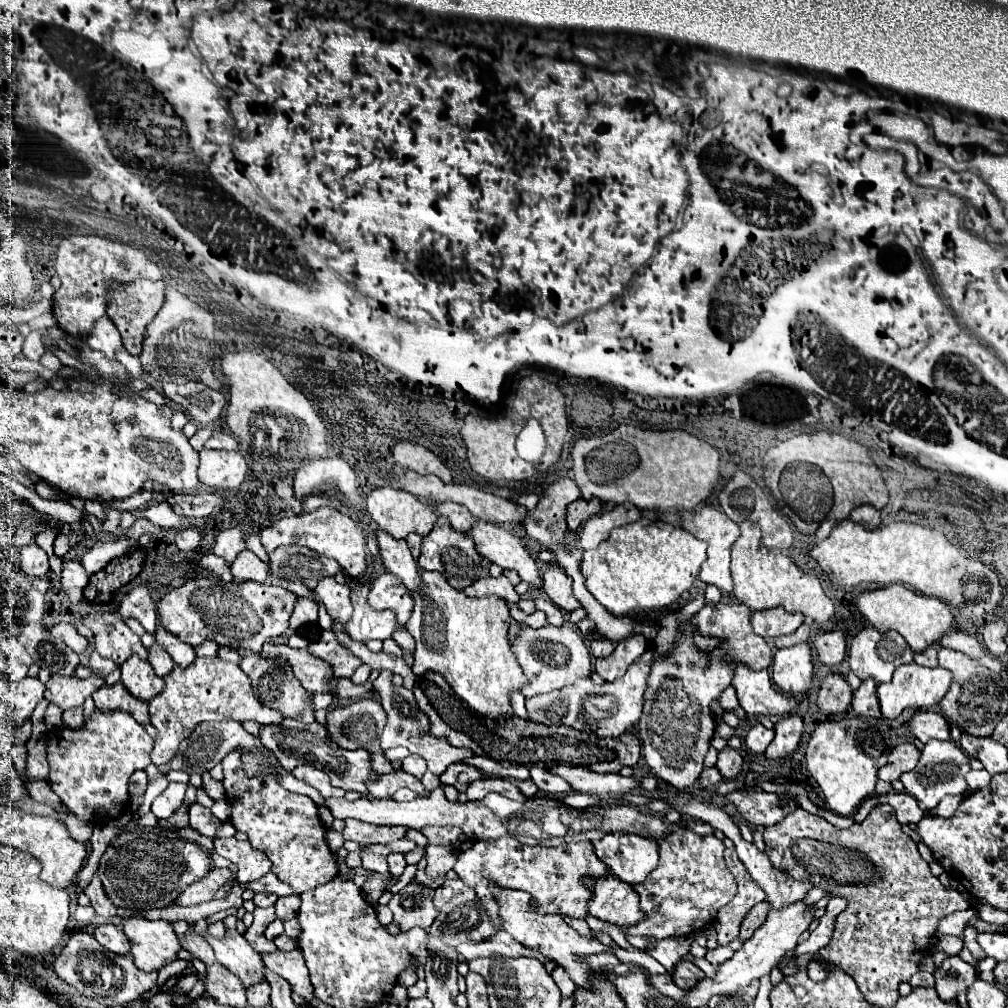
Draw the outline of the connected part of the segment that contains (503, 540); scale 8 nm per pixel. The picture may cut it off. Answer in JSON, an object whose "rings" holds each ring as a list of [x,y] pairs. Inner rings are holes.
{"rings":[[[480,522],[468,536],[472,536],[480,556],[488,558],[500,568],[514,568],[532,588],[542,588],[542,576],[538,574],[536,560],[524,548],[518,536],[488,522]]]}

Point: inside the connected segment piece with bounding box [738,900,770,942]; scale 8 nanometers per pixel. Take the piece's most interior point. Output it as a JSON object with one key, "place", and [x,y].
{"place":[754,918]}

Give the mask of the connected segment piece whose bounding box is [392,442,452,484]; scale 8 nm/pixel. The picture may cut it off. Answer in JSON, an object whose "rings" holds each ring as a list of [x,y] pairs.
{"rings":[[[398,442],[392,448],[392,456],[400,468],[410,468],[422,476],[434,474],[442,482],[449,484],[452,482],[450,470],[438,460],[436,454],[432,454],[428,448],[414,444],[414,442]]]}

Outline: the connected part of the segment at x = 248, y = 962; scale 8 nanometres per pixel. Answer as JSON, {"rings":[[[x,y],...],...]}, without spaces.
{"rings":[[[226,916],[222,924],[226,926],[226,936],[222,940],[210,934],[204,936],[206,942],[212,946],[218,962],[226,966],[232,974],[236,974],[246,988],[264,982],[262,978],[264,962],[260,954],[246,942],[246,938],[236,930],[236,916]]]}

